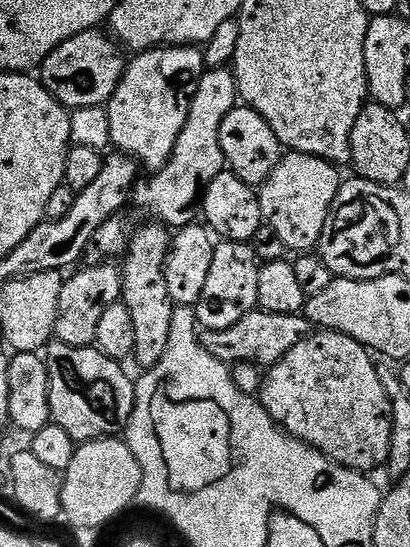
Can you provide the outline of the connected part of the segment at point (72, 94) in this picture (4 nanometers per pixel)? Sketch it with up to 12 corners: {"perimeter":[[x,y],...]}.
{"perimeter":[[93,28],[43,60],[43,85],[69,111],[106,106],[124,50]]}

